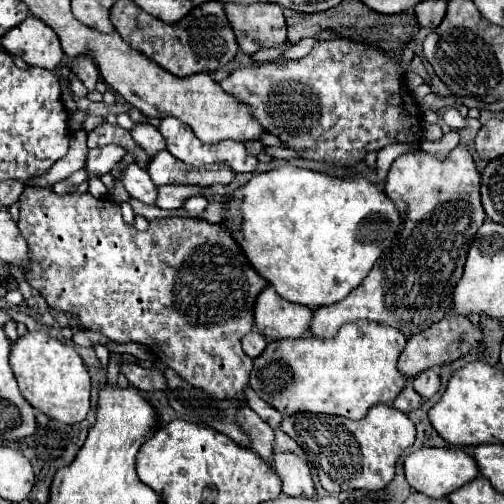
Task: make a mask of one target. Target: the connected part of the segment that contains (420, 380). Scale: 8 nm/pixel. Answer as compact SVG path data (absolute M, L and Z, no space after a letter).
M430 368L430 370L424 370L424 372L420 372L418 376L414 376L414 378L412 378L412 386L414 386L414 390L416 390L422 398L432 398L432 396L438 392L438 388L440 388L440 378L438 378L438 374Z

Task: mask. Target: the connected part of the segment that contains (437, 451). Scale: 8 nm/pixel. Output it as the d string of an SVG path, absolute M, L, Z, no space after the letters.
M420 448L404 460L404 474L408 484L430 498L446 498L450 492L462 488L478 476L478 468L472 456L462 450L444 450L444 448Z

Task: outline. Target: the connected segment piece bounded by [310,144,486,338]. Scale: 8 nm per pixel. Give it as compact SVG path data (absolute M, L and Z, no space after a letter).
M458 144L444 160L436 158L436 154L430 154L426 150L406 152L392 162L384 190L394 200L396 208L400 208L402 214L404 228L400 232L400 240L392 242L392 246L384 252L384 256L376 260L366 280L356 290L352 290L348 298L314 310L314 318L310 324L310 332L314 336L330 338L338 332L342 324L356 320L386 322L394 328L400 328L406 336L412 336L416 332L426 330L434 322L442 320L446 312L452 310L454 288L462 278L468 250L474 242L478 228L486 220L486 212L480 200L480 172L472 160L470 150L466 148L466 144Z

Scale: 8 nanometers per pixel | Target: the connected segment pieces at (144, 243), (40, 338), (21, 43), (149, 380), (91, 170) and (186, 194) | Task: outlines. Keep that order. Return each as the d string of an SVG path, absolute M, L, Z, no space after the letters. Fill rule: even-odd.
M26 186L24 192L20 194L20 218L18 218L18 228L22 232L22 236L28 242L28 250L30 250L30 266L26 266L26 280L32 288L36 288L44 300L48 302L50 308L60 310L60 312L70 312L76 314L80 318L80 322L94 332L104 334L106 338L110 338L112 342L118 344L128 344L128 342L138 342L142 346L146 346L160 362L164 362L166 366L170 366L182 380L186 380L188 384L208 392L212 398L218 400L236 400L236 424L240 424L242 432L250 438L250 446L256 454L260 454L264 460L268 460L272 464L272 446L274 446L274 432L272 428L248 406L248 400L244 398L244 390L248 386L248 376L252 370L252 358L244 354L244 350L240 348L240 340L244 334L248 334L254 328L254 304L256 304L256 296L268 286L268 282L252 268L252 264L248 262L244 250L240 248L240 244L232 238L232 232L228 232L228 228L224 226L216 226L210 224L206 220L198 220L198 218L160 218L160 220L152 220L148 230L140 232L134 226L126 224L120 212L120 206L110 202L108 198L94 198L92 194L66 194L66 196L58 196L52 188L38 188L38 186ZM178 234L180 236L180 244L174 244L172 236Z
M26 332L12 344L10 366L24 398L48 418L64 424L78 424L90 410L90 376L80 354L46 332Z
M28 16L16 28L8 30L2 36L2 46L30 66L46 70L56 70L64 56L56 32L36 16Z
M122 364L122 374L128 378L128 382L144 392L154 392L154 390L166 390L168 384L166 384L166 378L164 378L164 372L162 370L156 370L156 368L144 368L144 366L138 366L138 364Z
M114 144L102 146L102 148L92 148L92 150L88 150L88 156L86 156L86 170L88 170L88 174L94 174L94 176L110 172L112 166L118 160L122 160L124 154L126 154L124 148L116 148Z
M164 186L158 188L158 202L156 206L172 210L180 208L190 196L208 196L210 186Z

